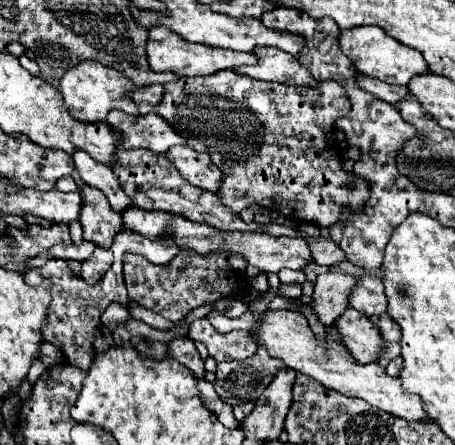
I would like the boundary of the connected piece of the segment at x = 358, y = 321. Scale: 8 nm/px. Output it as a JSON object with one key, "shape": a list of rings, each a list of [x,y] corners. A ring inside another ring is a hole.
{"shape":[[[355,308],[345,310],[341,318],[337,318],[337,328],[347,344],[351,356],[361,364],[371,364],[379,360],[379,354],[385,352],[381,334],[377,326],[371,324],[367,316],[357,312]]]}

